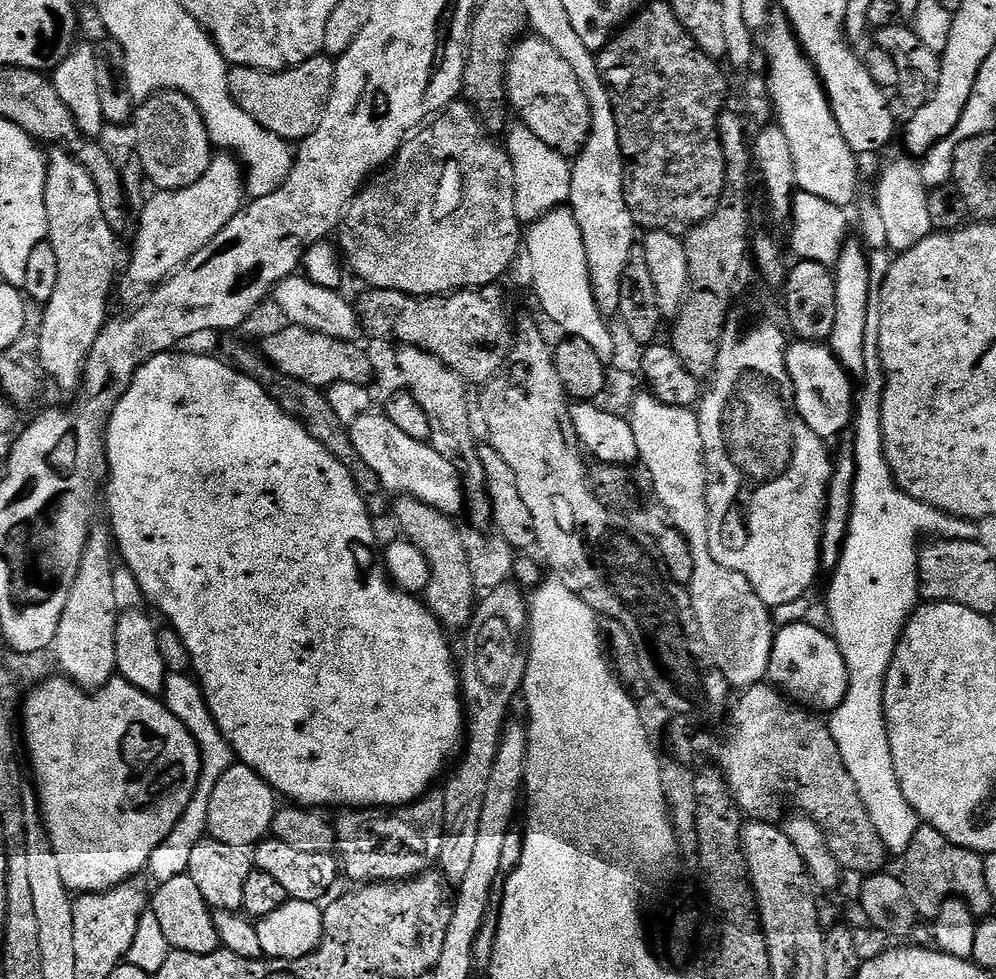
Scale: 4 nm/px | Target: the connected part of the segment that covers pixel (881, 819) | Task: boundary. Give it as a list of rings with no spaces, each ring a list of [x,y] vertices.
[[[878,331],[866,334],[866,366],[862,373],[864,385],[858,388],[858,403],[854,408],[854,429],[856,428],[856,477],[852,495],[852,517],[848,527],[848,537],[840,555],[835,572],[831,573],[832,585],[828,588],[828,616],[832,619],[831,635],[842,650],[842,658],[848,667],[848,693],[830,716],[832,737],[842,754],[842,762],[858,786],[858,794],[878,830],[878,838],[888,848],[889,853],[907,852],[910,842],[914,842],[916,832],[922,828],[922,821],[912,811],[910,802],[902,794],[896,781],[894,758],[888,751],[888,726],[884,722],[884,679],[892,656],[896,653],[896,643],[904,630],[908,617],[918,604],[918,545],[920,535],[945,540],[978,541],[978,523],[961,520],[959,516],[947,516],[942,510],[910,498],[896,485],[888,460],[884,456],[884,435],[880,429],[880,403],[884,397],[884,367],[880,361]]]

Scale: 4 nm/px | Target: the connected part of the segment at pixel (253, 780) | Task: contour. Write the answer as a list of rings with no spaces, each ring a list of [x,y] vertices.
[[[239,762],[233,763],[232,768],[218,778],[218,786],[214,786],[214,795],[210,797],[207,835],[230,846],[251,849],[271,833],[272,819],[278,811],[276,800],[277,793],[253,768]]]

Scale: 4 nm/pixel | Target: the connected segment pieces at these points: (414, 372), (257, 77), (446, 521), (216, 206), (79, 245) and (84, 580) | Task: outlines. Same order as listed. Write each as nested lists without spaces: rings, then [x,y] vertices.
[[[401,347],[397,351],[398,365],[405,375],[405,389],[422,406],[430,422],[432,435],[430,443],[454,470],[458,470],[464,485],[466,517],[473,529],[487,529],[493,523],[491,498],[485,489],[482,462],[479,461],[478,438],[472,433],[472,416],[468,413],[468,392],[466,382],[450,366],[446,366],[434,354],[420,348]]]
[[[321,54],[284,72],[259,72],[253,68],[233,67],[229,71],[228,81],[234,102],[242,106],[242,110],[246,110],[254,122],[278,134],[278,138],[299,142],[311,136],[318,126],[332,93],[335,77],[336,60]]]
[[[399,497],[395,502],[394,514],[403,532],[401,535],[419,548],[430,566],[431,578],[424,591],[428,609],[445,629],[467,629],[472,622],[472,613],[476,611],[478,592],[472,580],[461,527],[458,528],[451,517],[434,510],[420,500]]]
[[[231,154],[213,155],[210,166],[198,182],[177,192],[153,191],[153,196],[140,212],[140,225],[136,228],[136,241],[132,244],[132,257],[128,269],[123,269],[124,281],[118,284],[118,296],[136,306],[153,288],[164,283],[198,250],[221,232],[240,213],[246,203],[246,172],[239,159]]]
[[[58,146],[49,151],[46,159],[47,241],[58,261],[58,283],[44,306],[40,336],[42,370],[62,391],[75,393],[83,383],[89,350],[110,314],[110,294],[113,295],[118,274],[118,236],[106,221],[94,180],[76,157]]]
[[[85,563],[80,574],[72,584],[72,589],[66,602],[66,610],[62,610],[62,622],[58,622],[58,634],[54,645],[56,660],[60,663],[59,671],[67,679],[72,680],[79,688],[95,690],[103,688],[109,680],[117,675],[116,671],[116,618],[114,606],[113,569],[104,564]]]

